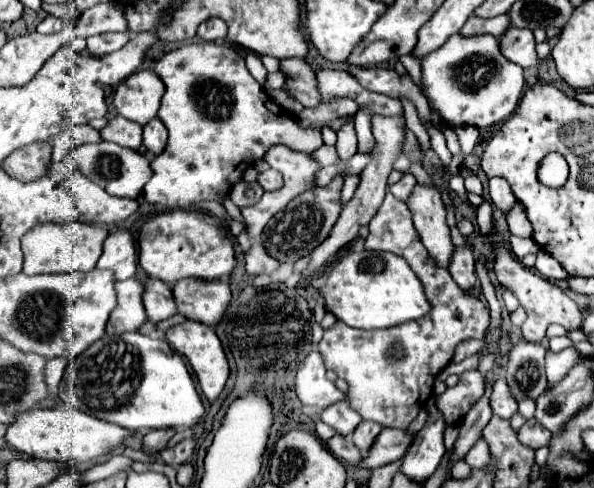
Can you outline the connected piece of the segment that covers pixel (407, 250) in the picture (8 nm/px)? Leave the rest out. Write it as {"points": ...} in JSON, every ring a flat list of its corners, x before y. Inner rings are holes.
{"points":[[389,189,375,217,369,221,365,249,401,255,423,283,431,311,421,319,405,321,403,325,395,325,391,329,363,331,351,329,349,325,337,321,329,331,325,331,317,351,321,353,325,367,333,369,341,379,347,381,349,403,363,419,377,421,383,427,409,427,409,423,433,395,435,377,447,367,455,347,465,339,483,337,489,325,489,309,481,299,475,299,473,293,459,289,447,269,433,261,421,243,405,201,393,197],[393,341,407,341,407,347,399,347,403,353,401,359,391,357,391,351,395,349]]}

